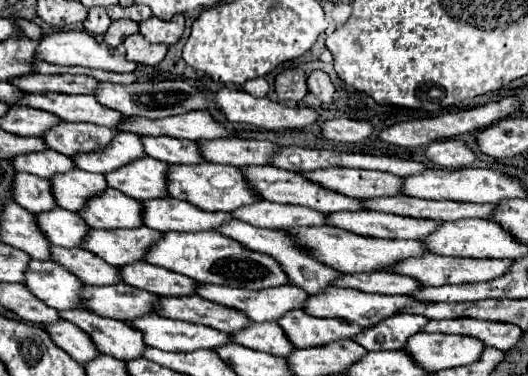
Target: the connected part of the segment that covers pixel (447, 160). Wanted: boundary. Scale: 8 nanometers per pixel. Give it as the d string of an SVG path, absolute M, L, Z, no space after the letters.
M455 138L433 142L425 150L425 156L443 168L465 168L477 158L475 152L463 140L455 140Z

